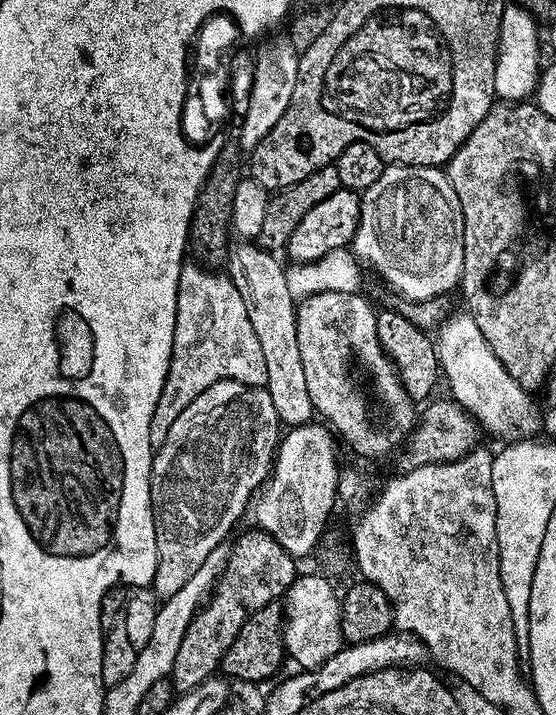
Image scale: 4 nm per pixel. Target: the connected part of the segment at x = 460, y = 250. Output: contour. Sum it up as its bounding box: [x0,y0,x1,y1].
[351,163,464,300]

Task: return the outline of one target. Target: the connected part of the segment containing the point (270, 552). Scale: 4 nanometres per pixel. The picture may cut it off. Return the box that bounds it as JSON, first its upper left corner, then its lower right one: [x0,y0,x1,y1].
[170,530,298,693]

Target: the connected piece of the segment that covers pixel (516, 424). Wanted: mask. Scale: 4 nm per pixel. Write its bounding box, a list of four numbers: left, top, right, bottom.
[434,311,540,442]

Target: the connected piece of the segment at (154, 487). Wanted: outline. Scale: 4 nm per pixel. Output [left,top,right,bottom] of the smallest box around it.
[150,380,282,598]

